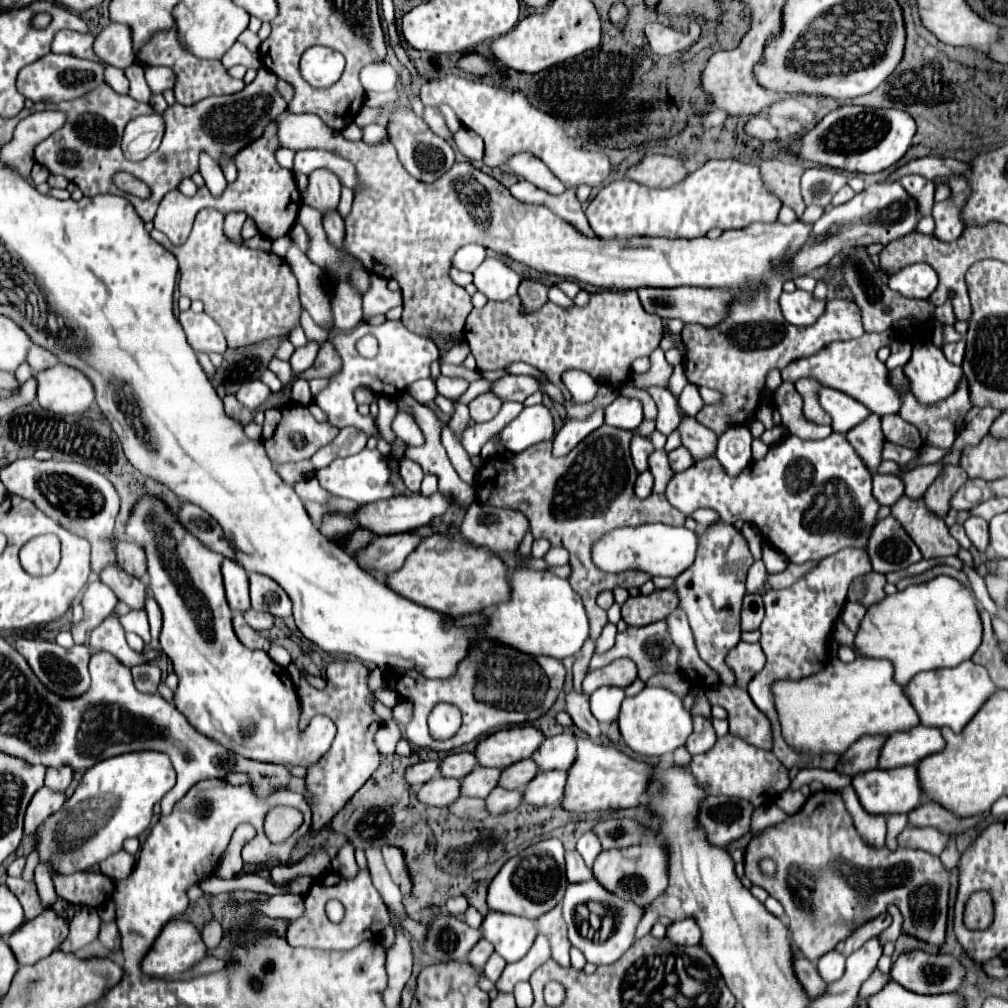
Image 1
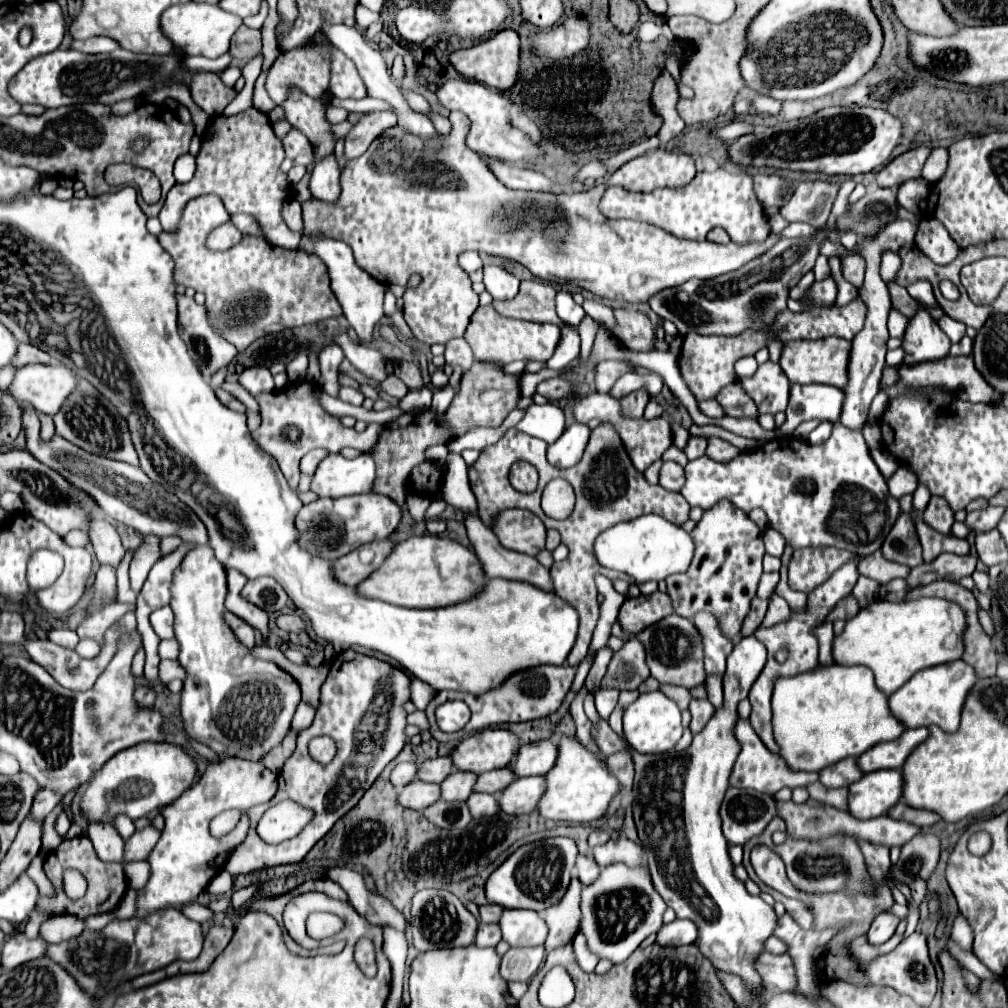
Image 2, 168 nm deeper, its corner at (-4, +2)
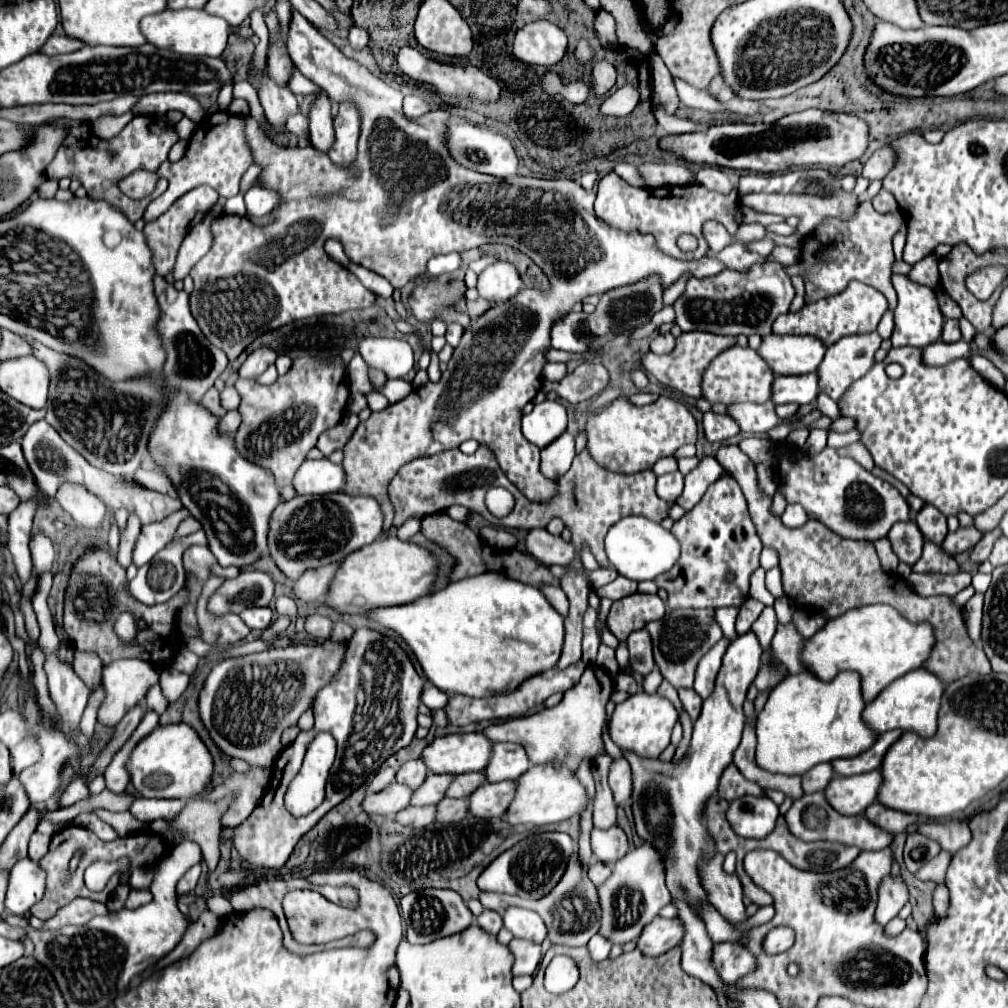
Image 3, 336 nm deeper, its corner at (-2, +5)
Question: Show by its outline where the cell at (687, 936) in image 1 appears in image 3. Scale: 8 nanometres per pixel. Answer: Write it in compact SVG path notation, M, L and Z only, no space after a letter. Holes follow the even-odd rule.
M656 917L650 925L646 925L636 943L644 955L658 957L658 953L666 953L668 949L682 943L682 937L684 937L682 921Z

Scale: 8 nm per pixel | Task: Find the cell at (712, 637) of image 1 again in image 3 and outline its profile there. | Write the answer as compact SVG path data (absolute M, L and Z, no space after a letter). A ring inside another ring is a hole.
M724 475L704 493L702 501L672 527L682 545L678 563L654 581L668 591L670 609L742 607L748 599L750 577L760 567L762 541L754 529L746 499L734 477ZM728 575L734 575L728 579Z

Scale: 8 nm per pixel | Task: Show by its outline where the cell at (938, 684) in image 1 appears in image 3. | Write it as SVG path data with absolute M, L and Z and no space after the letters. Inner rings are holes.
M920 667L902 675L898 681L890 683L872 703L866 705L864 719L870 723L872 729L884 733L890 729L904 729L916 731L922 737L932 737L938 725L938 709L942 701L942 693L946 689L946 681L938 679L938 675L930 673L928 669Z

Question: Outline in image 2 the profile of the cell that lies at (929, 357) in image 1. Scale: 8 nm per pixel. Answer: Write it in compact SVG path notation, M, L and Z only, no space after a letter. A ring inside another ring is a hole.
M918 308L916 314L908 320L902 338L902 350L906 364L940 360L950 350L950 338L944 334L944 330L926 308Z

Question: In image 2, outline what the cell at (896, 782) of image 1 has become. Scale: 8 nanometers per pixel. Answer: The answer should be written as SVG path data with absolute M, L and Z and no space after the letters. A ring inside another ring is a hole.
M880 770L864 774L862 780L848 786L848 812L860 820L886 814L902 798L900 770Z

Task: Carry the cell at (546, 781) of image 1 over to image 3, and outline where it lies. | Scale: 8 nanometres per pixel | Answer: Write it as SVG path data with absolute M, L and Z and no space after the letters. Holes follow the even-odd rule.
M500 781L500 783L484 783L470 795L470 813L480 819L502 817L514 801L514 789L518 781Z

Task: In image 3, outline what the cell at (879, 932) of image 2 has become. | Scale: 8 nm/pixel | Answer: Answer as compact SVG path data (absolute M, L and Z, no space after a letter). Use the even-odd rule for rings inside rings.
M886 877L882 881L882 887L878 891L878 909L876 909L876 921L878 925L886 925L890 919L898 915L898 911L908 903L908 891L902 883L902 879Z

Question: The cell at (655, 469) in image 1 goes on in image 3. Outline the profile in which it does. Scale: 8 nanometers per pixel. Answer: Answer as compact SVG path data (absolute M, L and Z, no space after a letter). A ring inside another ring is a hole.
M680 471L666 473L666 475L658 477L656 493L658 493L658 497L662 497L666 501L674 501L682 493L682 485L684 485L684 475Z

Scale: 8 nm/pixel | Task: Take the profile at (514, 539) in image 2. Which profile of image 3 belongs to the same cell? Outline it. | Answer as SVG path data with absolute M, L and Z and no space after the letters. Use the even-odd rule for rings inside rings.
M540 527L528 529L524 545L526 551L544 565L568 565L574 559L572 543L562 541L562 537L554 537Z

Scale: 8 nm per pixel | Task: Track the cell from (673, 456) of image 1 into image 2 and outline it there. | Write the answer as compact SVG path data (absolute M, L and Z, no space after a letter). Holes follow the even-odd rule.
M692 436L692 438L688 440L688 446L686 446L684 452L686 452L688 460L696 460L696 458L704 456L706 446L708 446L708 438L706 438L706 436Z

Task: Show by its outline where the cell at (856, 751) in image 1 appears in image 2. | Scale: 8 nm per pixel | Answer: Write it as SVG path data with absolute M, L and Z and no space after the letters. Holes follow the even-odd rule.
M844 758L844 760L820 770L818 774L820 774L818 780L826 788L844 788L862 778L860 768L856 768L856 758Z

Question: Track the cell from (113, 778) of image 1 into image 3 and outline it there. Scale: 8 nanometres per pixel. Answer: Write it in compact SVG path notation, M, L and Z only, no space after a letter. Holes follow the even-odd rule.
M170 723L158 725L150 735L140 739L140 743L130 751L126 769L140 797L192 799L206 787L212 775L212 755L190 725Z

